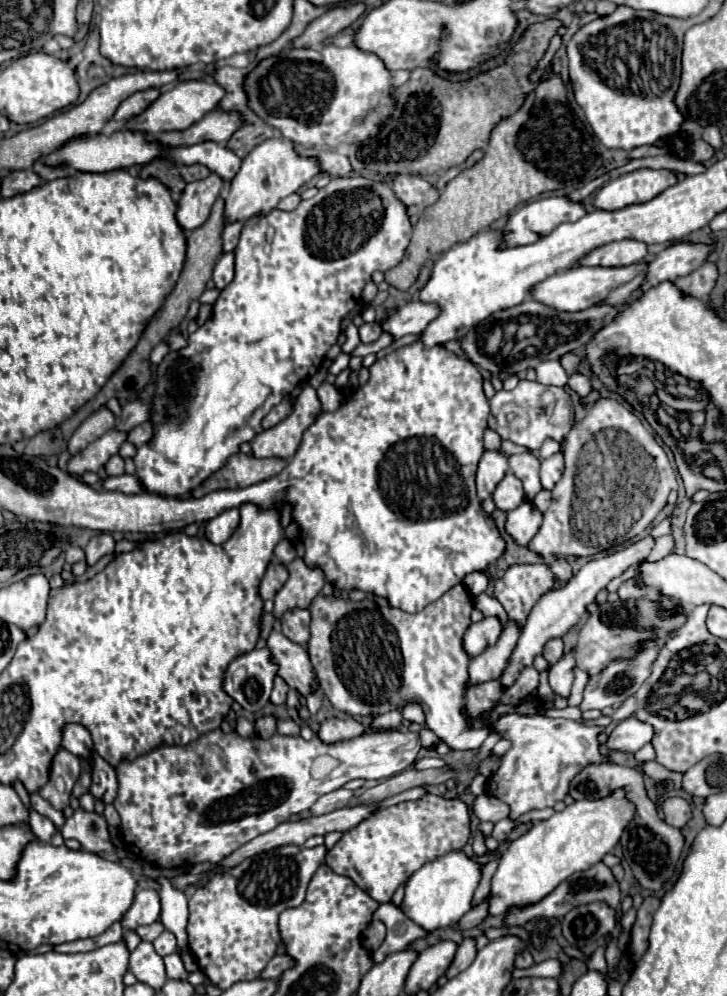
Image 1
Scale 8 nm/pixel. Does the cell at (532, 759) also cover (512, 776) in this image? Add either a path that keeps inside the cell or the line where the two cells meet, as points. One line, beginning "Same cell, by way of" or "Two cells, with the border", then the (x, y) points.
Same cell, by way of (522, 783)

